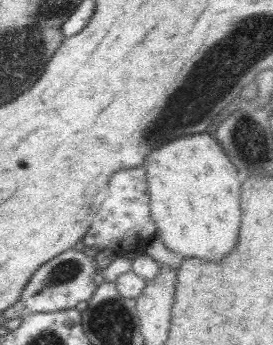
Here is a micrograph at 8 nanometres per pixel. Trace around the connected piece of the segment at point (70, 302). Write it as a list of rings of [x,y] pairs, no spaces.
[[[74,248],[55,256],[31,276],[23,289],[20,302],[27,312],[59,312],[76,308],[80,302],[91,300],[95,289],[102,283],[115,283],[117,278],[125,272],[131,272],[132,260],[119,256],[107,268],[100,269],[93,258],[78,252]]]

